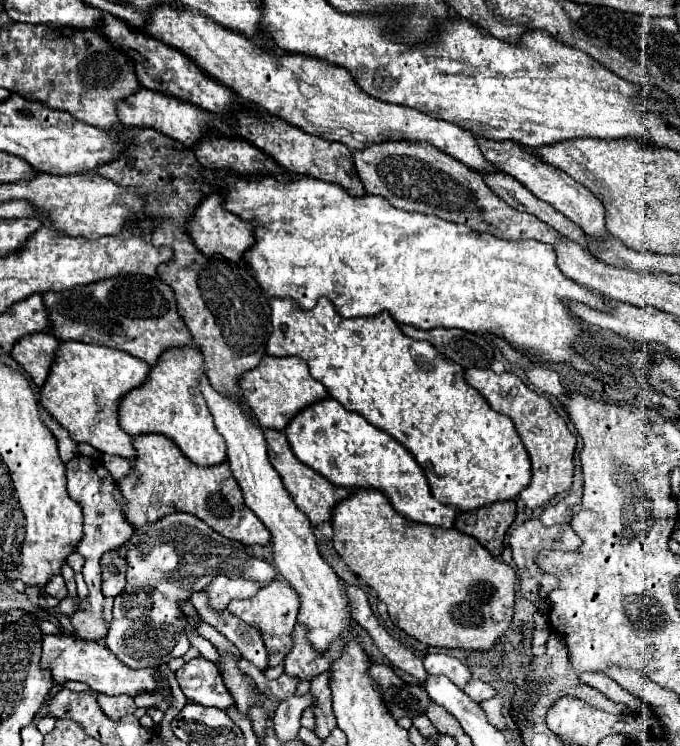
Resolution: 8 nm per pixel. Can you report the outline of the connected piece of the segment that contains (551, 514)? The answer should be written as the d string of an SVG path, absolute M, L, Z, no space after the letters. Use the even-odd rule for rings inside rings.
M569 494L567 498L563 498L561 502L557 502L555 506L549 506L543 510L541 514L541 522L545 526L553 526L553 524L569 524L571 518L581 510L581 500L575 494Z

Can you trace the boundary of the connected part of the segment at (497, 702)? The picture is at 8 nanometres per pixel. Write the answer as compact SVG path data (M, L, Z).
M495 696L491 700L485 700L481 702L481 708L485 710L489 722L493 726L497 726L499 730L505 730L505 718L503 718L503 698L501 696Z

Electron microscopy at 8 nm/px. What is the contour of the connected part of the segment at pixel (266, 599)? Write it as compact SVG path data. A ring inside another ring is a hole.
M273 582L269 586L263 586L253 598L229 602L227 610L241 616L243 622L259 628L259 632L263 636L273 636L273 638L263 638L265 648L269 650L269 662L271 662L269 666L277 666L285 660L285 654L289 652L289 646L293 644L291 642L291 632L293 632L293 626L295 626L297 614L299 614L299 596L289 584Z

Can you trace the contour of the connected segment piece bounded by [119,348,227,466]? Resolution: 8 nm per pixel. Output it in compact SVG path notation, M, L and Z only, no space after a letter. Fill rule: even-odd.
M169 348L159 362L151 368L149 378L143 386L131 390L121 406L119 406L119 424L121 428L131 434L131 436L141 436L141 434L163 434L169 440L175 442L175 446L197 466L215 466L227 460L227 444L221 438L221 434L215 428L213 416L207 408L207 402L199 390L199 382L205 376L205 364L203 364L203 354L197 352L195 348Z

